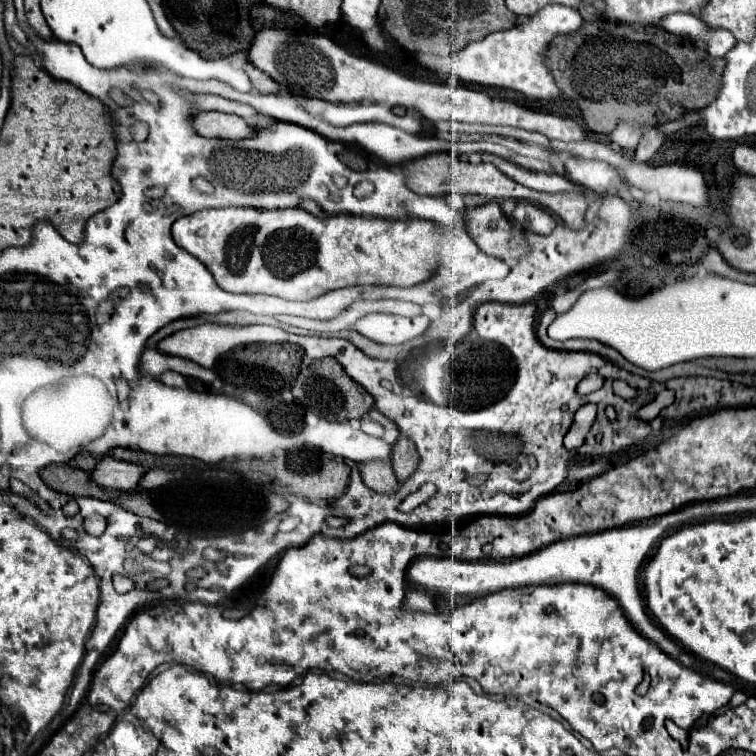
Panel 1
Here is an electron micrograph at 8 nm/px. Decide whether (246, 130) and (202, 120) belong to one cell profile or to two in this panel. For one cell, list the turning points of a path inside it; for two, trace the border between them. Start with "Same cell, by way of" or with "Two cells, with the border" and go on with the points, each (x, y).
Same cell, by way of (224, 129)

